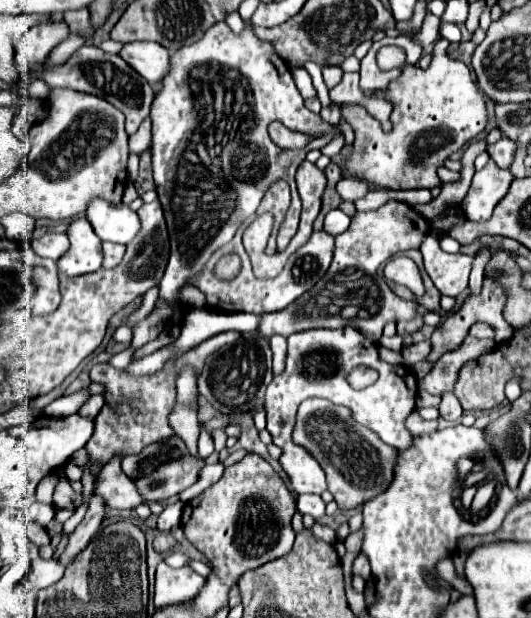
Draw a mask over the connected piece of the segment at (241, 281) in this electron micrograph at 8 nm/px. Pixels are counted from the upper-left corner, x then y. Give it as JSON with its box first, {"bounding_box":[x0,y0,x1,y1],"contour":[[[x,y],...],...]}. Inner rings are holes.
{"bounding_box":[189,220,333,314],"contour":[[[245,220],[241,224],[241,228],[237,230],[235,238],[229,244],[225,244],[223,248],[219,248],[211,256],[211,260],[205,264],[205,270],[201,270],[201,274],[197,278],[191,278],[189,280],[189,284],[197,286],[205,294],[205,308],[207,310],[215,310],[215,312],[253,312],[253,314],[283,310],[293,300],[297,300],[301,294],[305,294],[309,288],[313,288],[317,284],[317,280],[323,278],[323,274],[327,272],[327,268],[331,264],[331,258],[333,258],[333,236],[329,236],[324,230],[313,231],[311,238],[301,248],[297,248],[291,254],[291,258],[287,260],[287,264],[285,264],[285,268],[283,268],[283,272],[279,276],[269,278],[269,280],[255,278],[253,272],[251,272],[249,256],[245,254],[243,244],[241,244],[241,234],[249,226],[249,222],[251,220]],[[221,254],[237,254],[241,258],[241,262],[243,262],[243,268],[241,268],[239,276],[235,280],[231,280],[229,286],[223,284],[223,282],[219,282],[213,276],[213,266],[221,258]]]}

